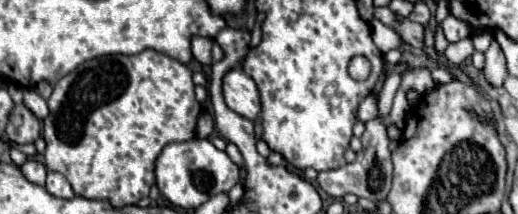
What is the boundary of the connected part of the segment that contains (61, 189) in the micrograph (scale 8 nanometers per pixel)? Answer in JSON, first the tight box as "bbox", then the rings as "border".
{"bbox":[46,172,74,198],"border":[[[48,172],[46,190],[48,190],[52,196],[58,196],[58,198],[74,198],[72,186],[70,186],[68,180],[66,180],[62,174],[58,174],[58,172]]]}

